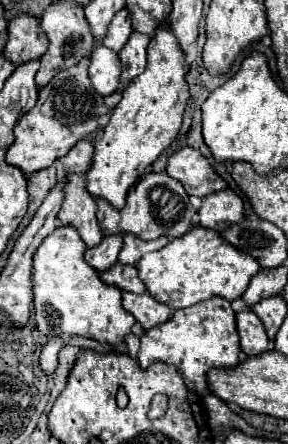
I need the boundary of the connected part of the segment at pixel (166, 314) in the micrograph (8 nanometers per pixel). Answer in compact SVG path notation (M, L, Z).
M122 293L122 307L134 315L134 319L142 325L144 331L166 323L172 317L172 311L168 307L162 307L162 303L154 303L150 295L126 295Z

